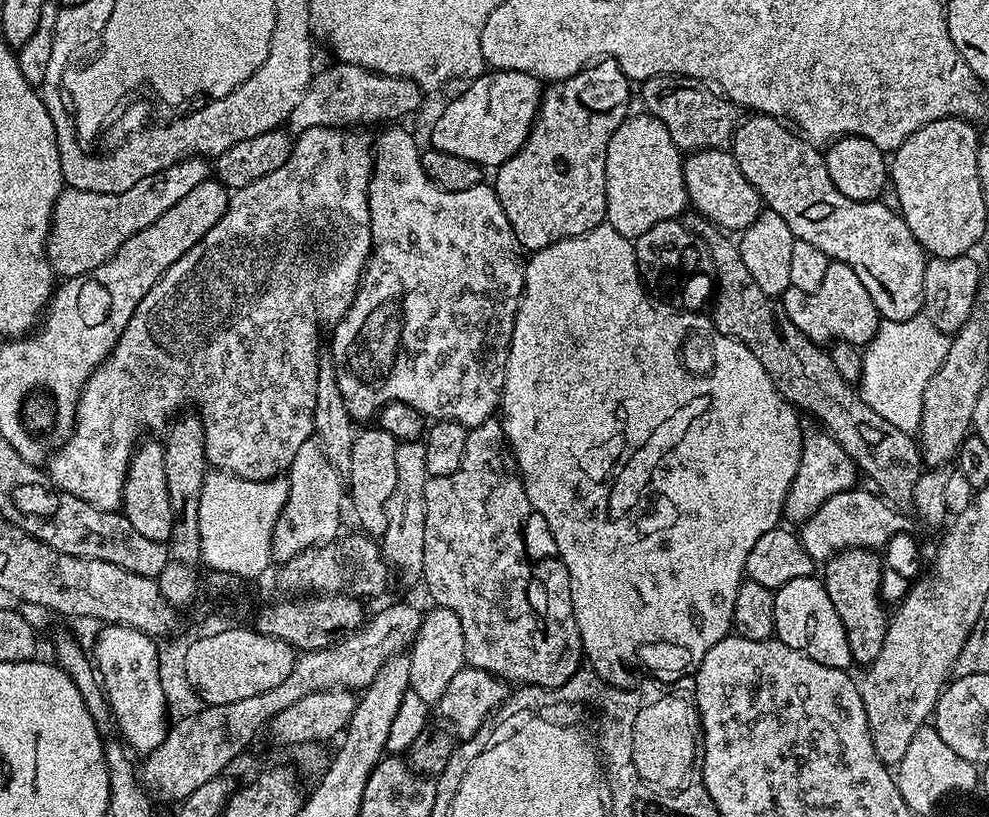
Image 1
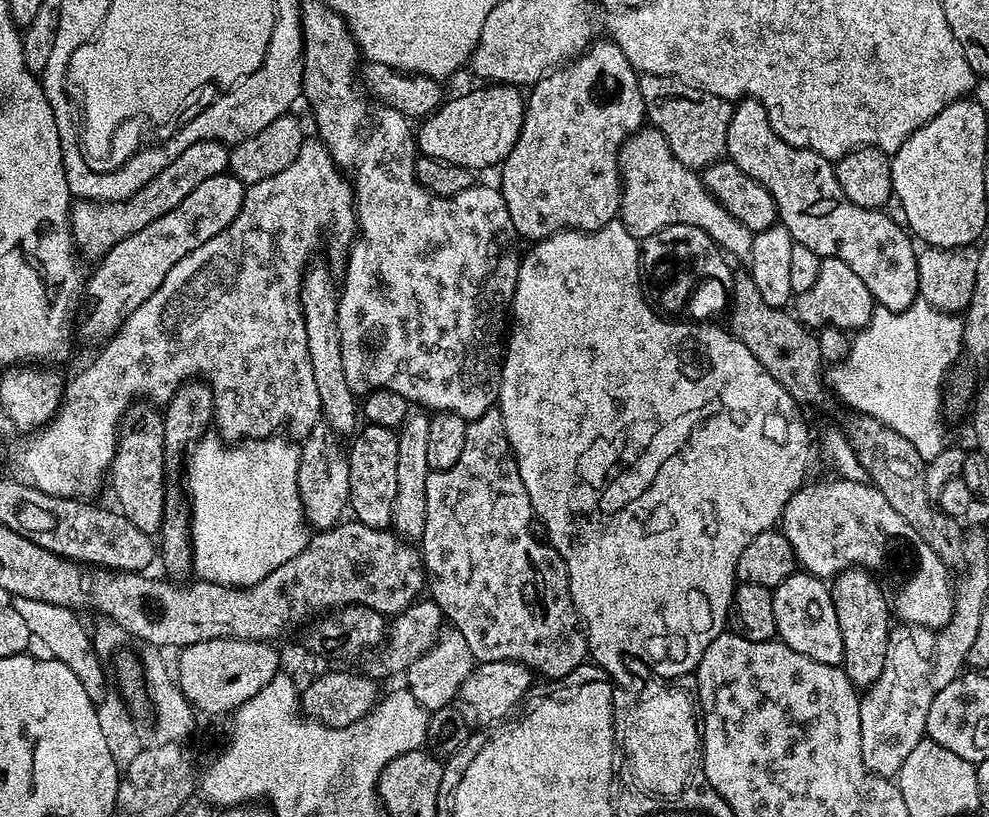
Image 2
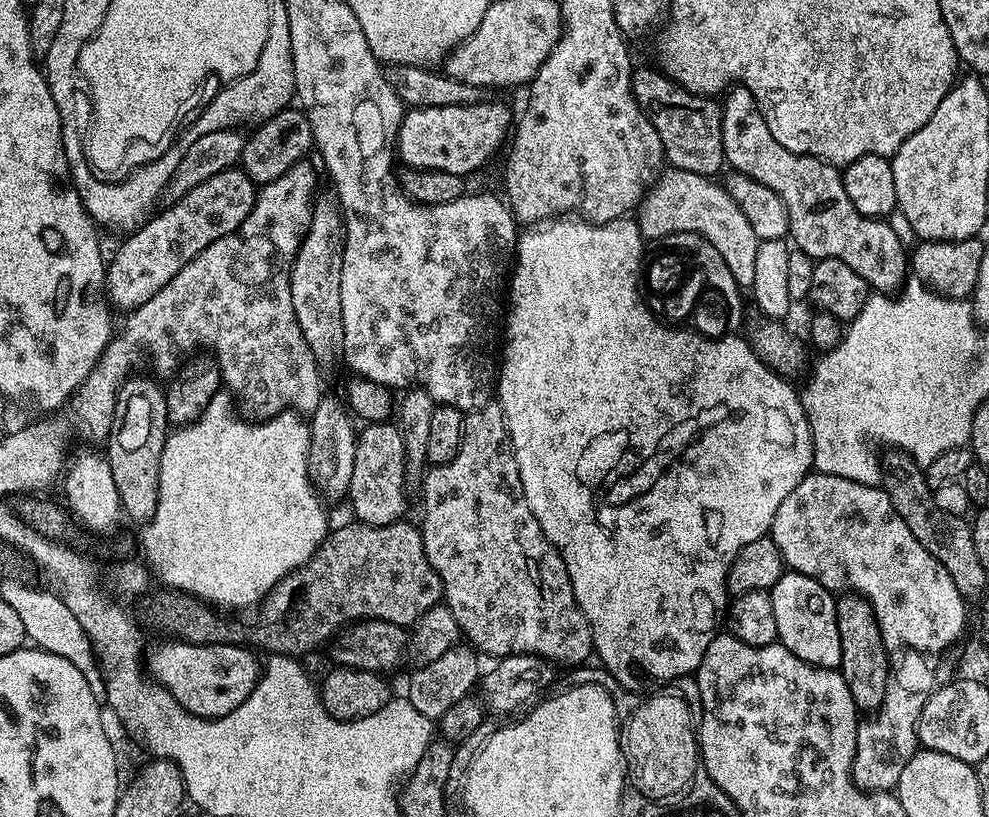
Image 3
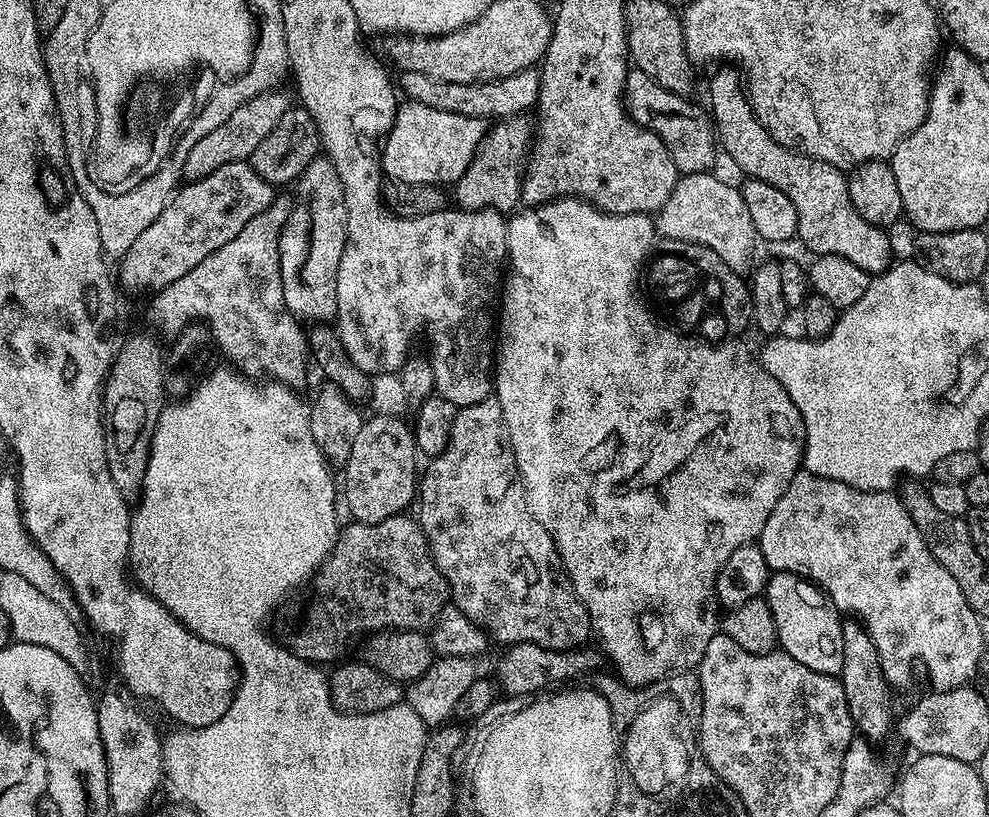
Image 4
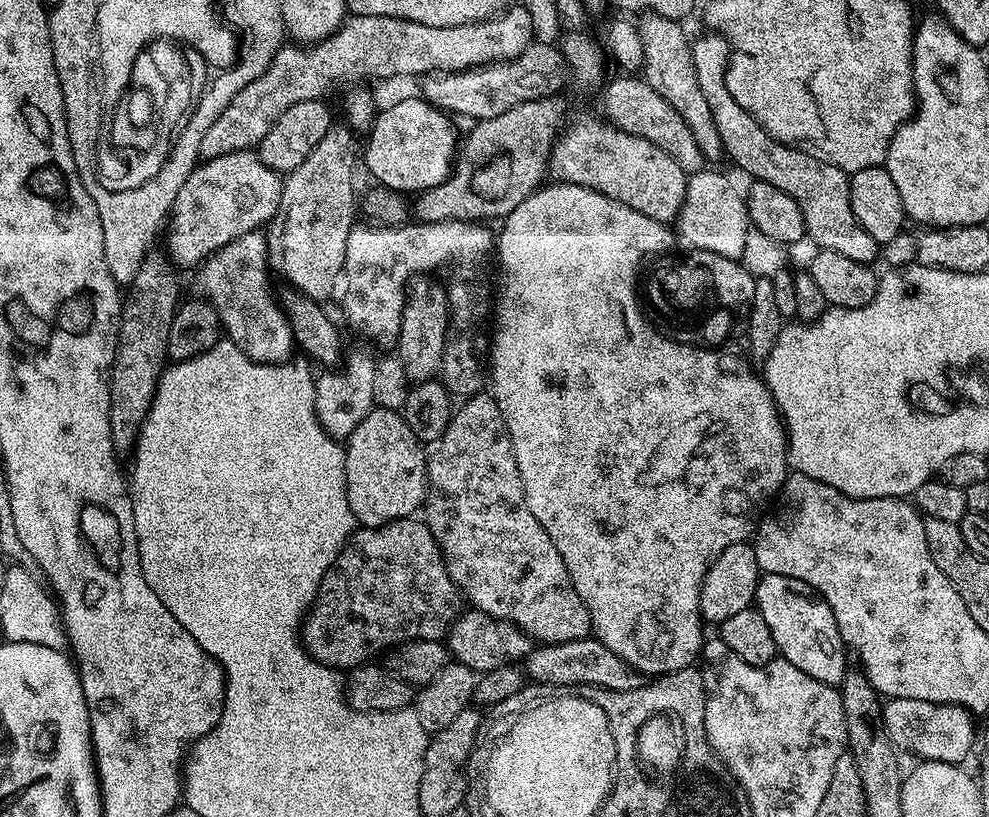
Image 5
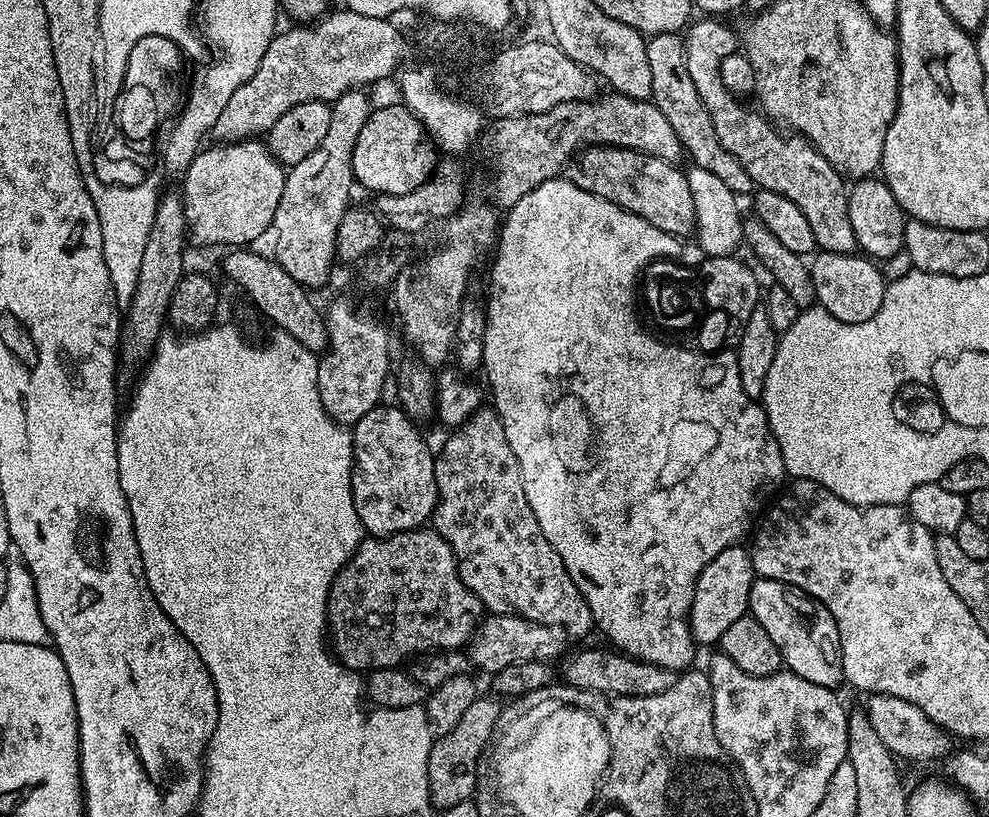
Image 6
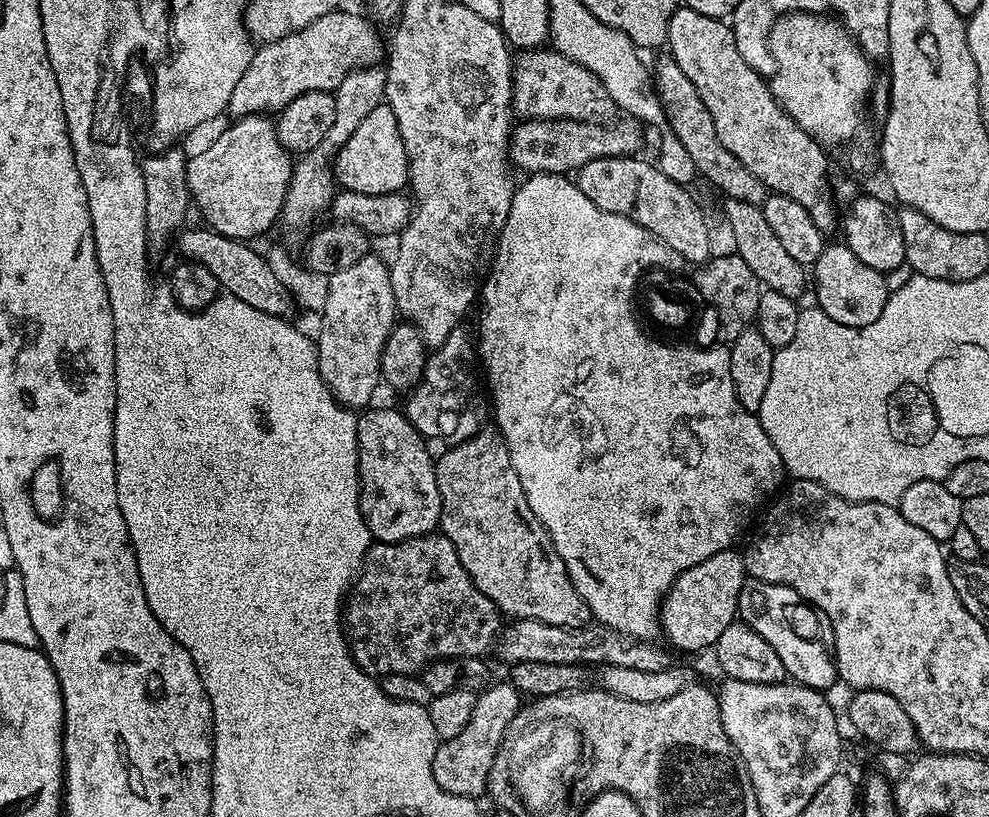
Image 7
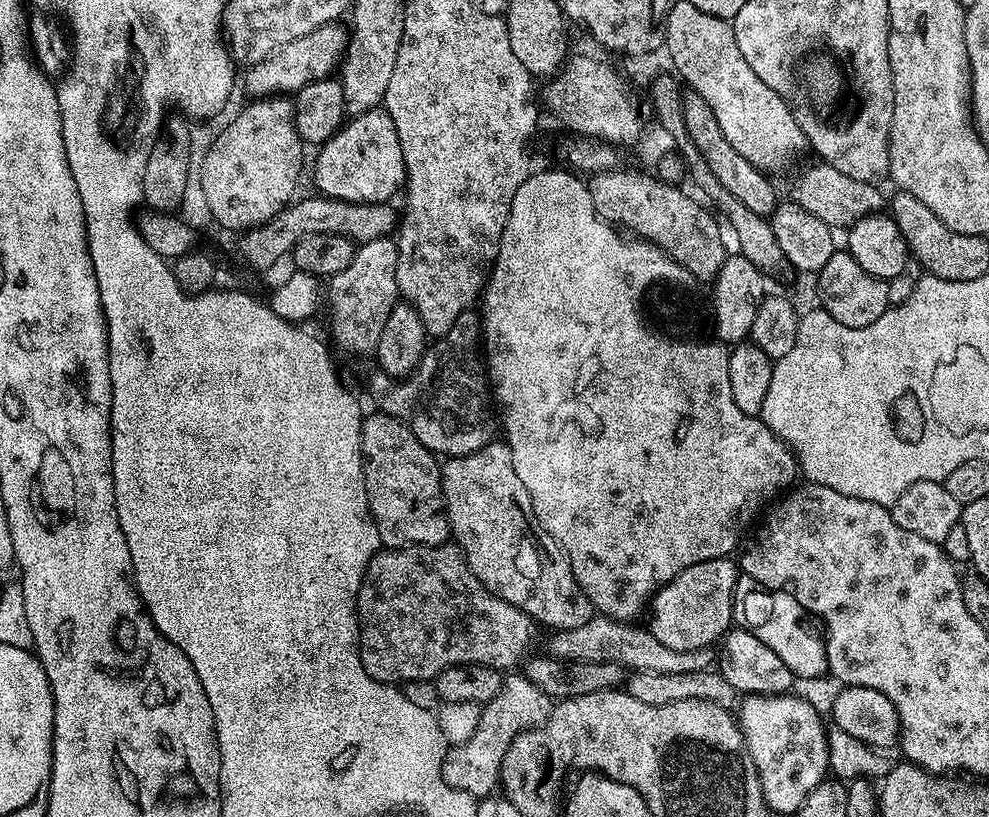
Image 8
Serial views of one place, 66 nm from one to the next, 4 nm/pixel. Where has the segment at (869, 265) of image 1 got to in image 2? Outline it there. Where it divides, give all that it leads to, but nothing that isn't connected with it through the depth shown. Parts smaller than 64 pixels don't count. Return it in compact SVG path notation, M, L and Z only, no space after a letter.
M744 98L733 107L730 118L730 130L726 134L727 159L734 161L738 170L750 174L754 182L766 186L776 203L776 214L779 223L792 235L793 241L814 250L821 258L825 256L840 256L862 282L866 282L866 290L870 290L873 301L879 307L891 312L906 310L915 302L920 294L918 290L918 255L917 245L913 237L906 231L905 225L899 219L887 216L887 211L879 208L863 208L854 206L854 202L845 200L838 186L836 169L833 161L825 156L819 156L808 148L795 148L786 143L778 134L774 134L768 112L762 102Z

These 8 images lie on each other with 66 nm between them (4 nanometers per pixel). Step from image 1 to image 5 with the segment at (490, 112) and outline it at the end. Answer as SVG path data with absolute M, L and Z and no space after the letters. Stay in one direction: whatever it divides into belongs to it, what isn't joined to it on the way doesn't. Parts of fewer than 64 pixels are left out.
M416 94L394 101L383 112L384 109L367 129L368 141L364 144L364 164L377 185L393 188L401 194L419 194L452 175L458 136L456 140L453 121L445 113Z

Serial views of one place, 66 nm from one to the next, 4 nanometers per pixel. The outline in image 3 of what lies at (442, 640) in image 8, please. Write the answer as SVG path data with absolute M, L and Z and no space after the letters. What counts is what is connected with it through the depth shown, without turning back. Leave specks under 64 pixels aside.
M405 522L386 526L351 523L341 528L333 527L320 543L320 549L302 567L296 568L267 589L258 608L260 621L248 632L249 638L257 644L257 649L265 648L268 654L277 656L300 658L303 652L312 652L319 644L327 645L341 628L355 621L389 620L401 626L412 626L426 610L441 603L440 579L426 558L424 537L417 525L415 528Z

